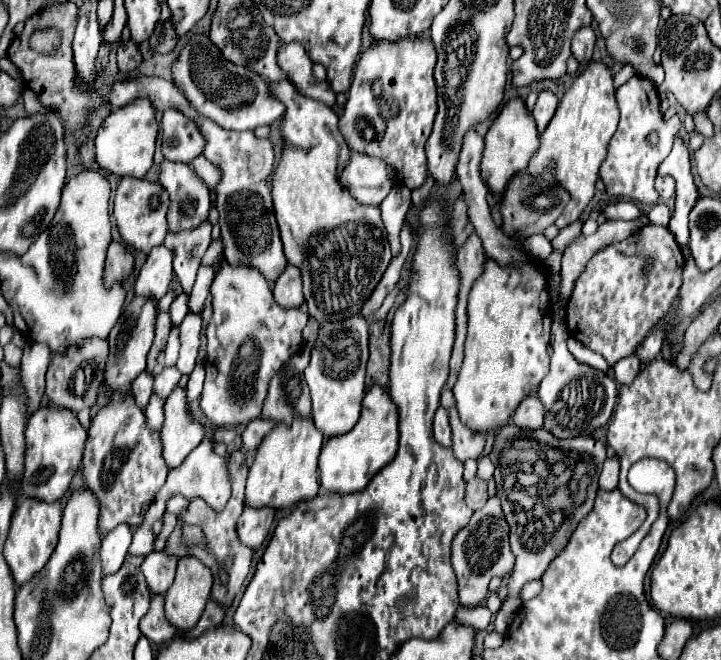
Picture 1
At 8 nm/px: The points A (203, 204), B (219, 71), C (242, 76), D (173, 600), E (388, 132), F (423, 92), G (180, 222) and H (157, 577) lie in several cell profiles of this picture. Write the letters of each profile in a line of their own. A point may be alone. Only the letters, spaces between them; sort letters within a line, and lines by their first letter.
A G
B C
D
E F
H

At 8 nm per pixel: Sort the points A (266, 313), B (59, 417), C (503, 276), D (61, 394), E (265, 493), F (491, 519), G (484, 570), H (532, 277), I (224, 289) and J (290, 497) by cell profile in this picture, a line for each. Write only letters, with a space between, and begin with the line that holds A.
A I
B
C H
D
E J
F G

